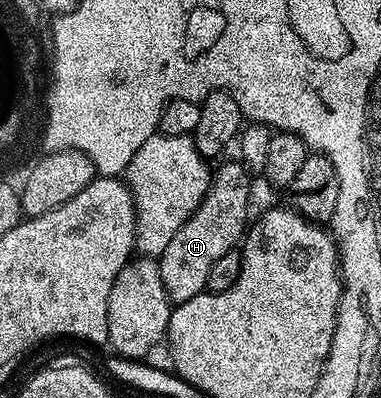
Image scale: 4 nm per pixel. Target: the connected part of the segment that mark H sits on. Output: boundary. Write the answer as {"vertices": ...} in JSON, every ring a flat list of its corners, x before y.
{"vertices":[[221,161,220,167,215,167,212,184,208,187,202,204,192,213,190,220,178,228,174,240,166,244,166,252,158,255,162,284,166,288,168,298,173,304,190,300,194,296,208,290,210,268,226,252,237,249,241,245,249,225,248,218,248,177,250,171,243,162]]}

